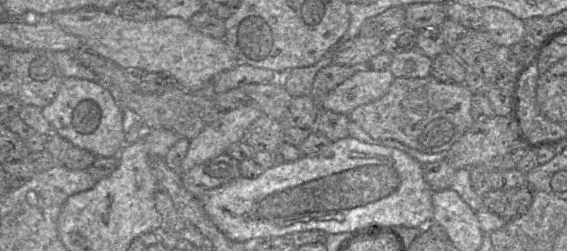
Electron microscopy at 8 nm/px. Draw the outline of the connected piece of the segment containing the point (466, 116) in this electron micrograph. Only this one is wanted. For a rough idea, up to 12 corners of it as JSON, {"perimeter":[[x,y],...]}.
{"perimeter":[[395,78],[349,118],[374,139],[446,153],[475,123],[472,92]]}

